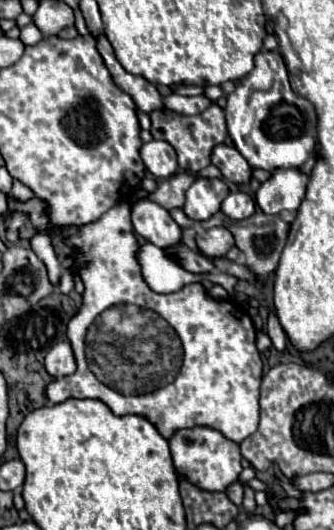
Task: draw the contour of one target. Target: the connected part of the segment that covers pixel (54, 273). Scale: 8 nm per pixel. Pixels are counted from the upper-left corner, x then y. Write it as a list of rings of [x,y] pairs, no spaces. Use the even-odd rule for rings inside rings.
[[[36,230],[36,234],[32,236],[30,244],[32,244],[32,250],[36,252],[36,256],[40,256],[40,260],[46,264],[48,276],[50,276],[52,284],[56,286],[58,280],[60,280],[62,266],[60,266],[58,256],[54,254],[54,246],[52,246],[52,230]]]

